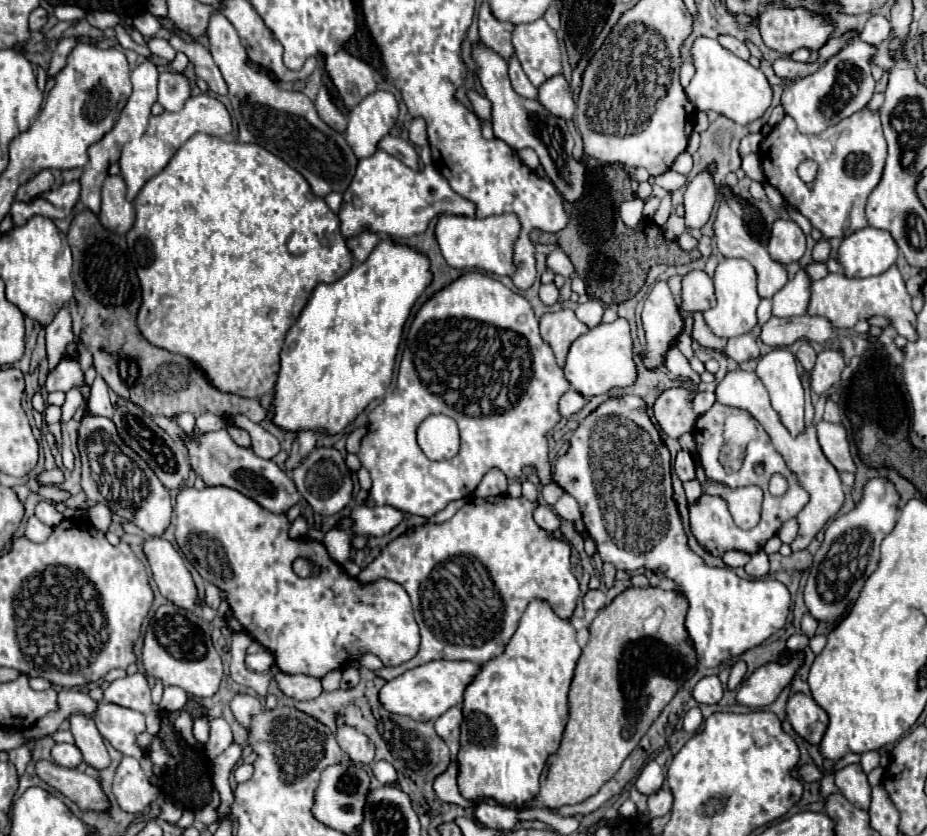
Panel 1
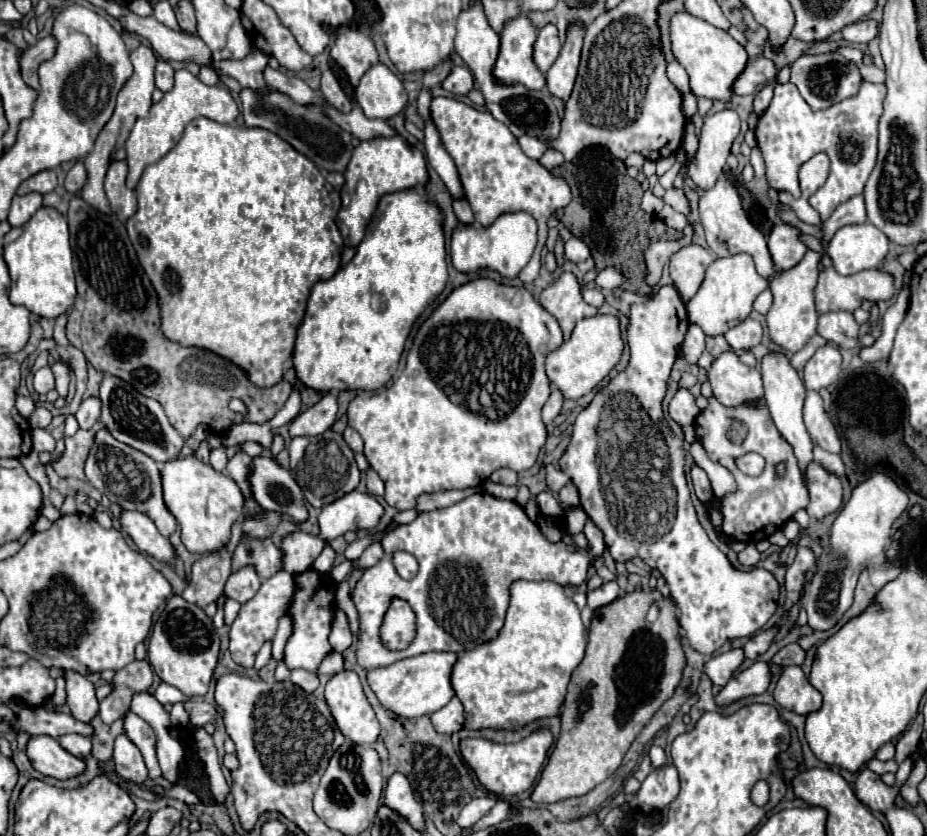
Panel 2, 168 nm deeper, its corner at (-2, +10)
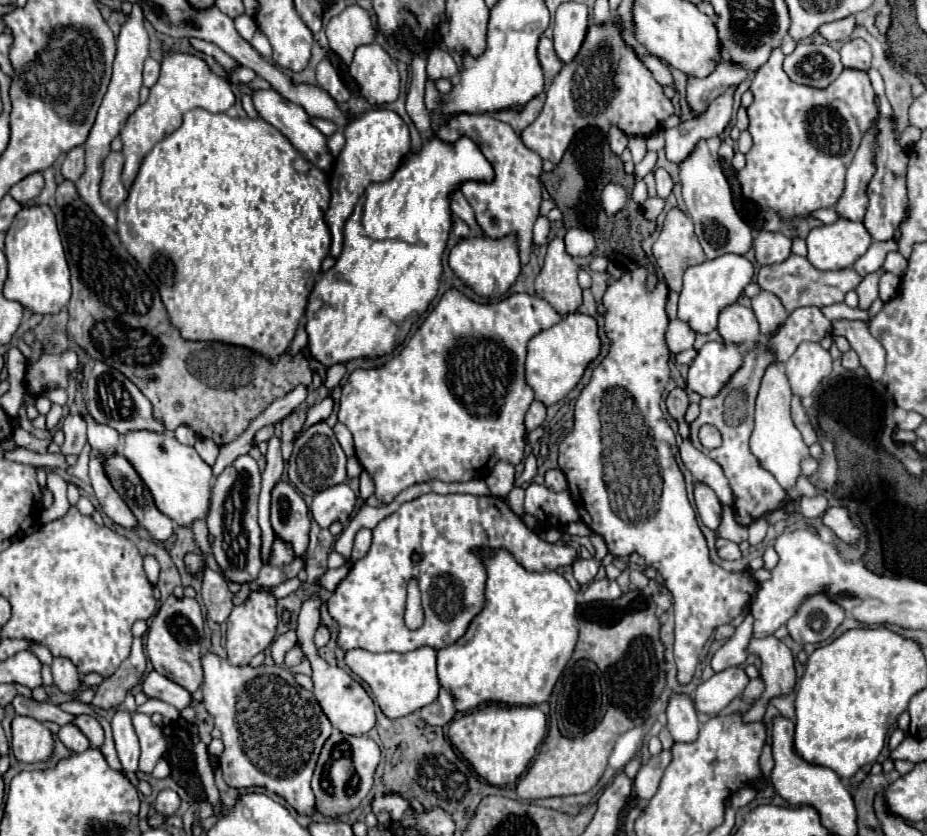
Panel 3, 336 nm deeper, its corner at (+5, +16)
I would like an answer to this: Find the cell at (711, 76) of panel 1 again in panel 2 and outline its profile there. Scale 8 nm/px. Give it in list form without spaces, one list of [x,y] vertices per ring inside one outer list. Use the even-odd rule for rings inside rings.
[[[678,12],[670,18],[670,44],[674,58],[684,66],[690,76],[690,88],[696,96],[710,100],[728,100],[732,96],[732,82],[744,70],[748,56],[726,30],[720,30],[688,12]]]

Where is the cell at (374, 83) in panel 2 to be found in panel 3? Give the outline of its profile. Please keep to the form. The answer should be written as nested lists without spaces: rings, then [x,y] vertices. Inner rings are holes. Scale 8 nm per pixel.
[[[379,44],[359,46],[353,64],[349,66],[349,74],[371,106],[391,104],[399,96],[397,66]]]

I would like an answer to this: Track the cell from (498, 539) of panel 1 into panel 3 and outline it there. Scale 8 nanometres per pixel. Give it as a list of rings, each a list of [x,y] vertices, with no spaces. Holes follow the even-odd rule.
[[[423,494],[411,502],[405,502],[397,512],[393,512],[391,516],[383,518],[375,528],[373,528],[373,544],[371,544],[371,550],[367,552],[365,558],[361,558],[359,562],[353,564],[353,568],[349,570],[347,578],[339,582],[339,586],[335,588],[333,596],[329,598],[329,614],[339,622],[339,638],[337,638],[337,644],[339,648],[343,650],[355,650],[355,648],[363,648],[367,652],[411,652],[411,650],[417,650],[421,646],[431,646],[435,650],[439,648],[447,648],[449,644],[455,644],[469,628],[469,624],[473,622],[473,618],[483,610],[485,606],[485,582],[487,582],[487,570],[485,570],[485,564],[483,564],[483,550],[497,550],[497,548],[505,548],[507,552],[511,552],[515,556],[515,560],[529,572],[551,572],[551,570],[557,570],[557,568],[565,568],[565,566],[571,566],[575,560],[577,560],[577,550],[571,548],[571,546],[561,546],[561,544],[549,544],[545,540],[541,540],[535,532],[531,532],[523,520],[513,514],[513,510],[507,506],[507,502],[503,498],[497,498],[497,496],[473,496],[473,494],[447,494],[447,496],[441,496],[441,494]],[[413,554],[419,554],[419,562],[413,560]],[[415,578],[419,582],[419,588],[421,588],[421,604],[423,604],[423,612],[425,612],[425,622],[421,628],[417,630],[409,630],[403,622],[403,614],[405,614],[405,600],[407,600],[407,582]]]

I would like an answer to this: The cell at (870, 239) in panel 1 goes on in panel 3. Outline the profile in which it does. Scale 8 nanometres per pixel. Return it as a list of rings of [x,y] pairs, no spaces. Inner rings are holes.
[[[839,218],[829,226],[813,228],[807,236],[807,260],[819,270],[851,268],[873,242],[863,222]]]

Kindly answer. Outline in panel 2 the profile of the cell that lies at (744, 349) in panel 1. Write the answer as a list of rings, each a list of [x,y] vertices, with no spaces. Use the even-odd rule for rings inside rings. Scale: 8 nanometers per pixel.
[[[746,318],[740,324],[736,324],[734,328],[730,328],[724,334],[724,338],[728,340],[732,350],[736,350],[736,352],[750,350],[750,348],[758,346],[760,340],[762,340],[762,324],[758,320]]]

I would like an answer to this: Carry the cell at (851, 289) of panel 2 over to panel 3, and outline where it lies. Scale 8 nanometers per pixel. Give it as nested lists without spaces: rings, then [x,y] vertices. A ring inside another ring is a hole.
[[[795,254],[789,256],[785,262],[761,266],[761,270],[757,274],[757,284],[763,290],[773,292],[789,312],[793,312],[797,308],[803,308],[803,306],[831,306],[831,304],[843,302],[845,294],[855,290],[861,280],[863,278],[853,268],[823,272],[823,270],[813,268],[813,264],[809,264],[807,258],[801,258],[801,256],[795,256]]]

